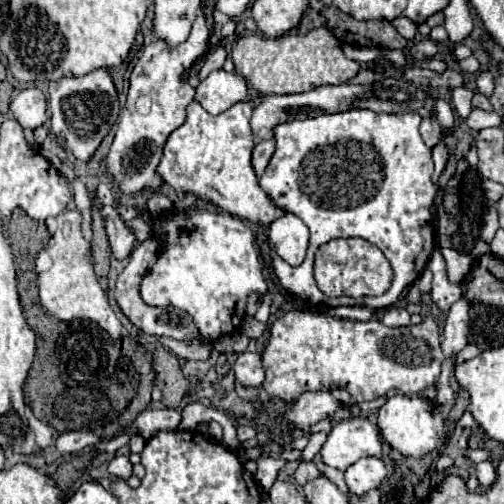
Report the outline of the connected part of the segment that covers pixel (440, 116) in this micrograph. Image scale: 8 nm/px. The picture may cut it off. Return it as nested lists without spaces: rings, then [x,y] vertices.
[[[436,100],[434,104],[436,108],[436,120],[440,122],[440,126],[448,132],[454,132],[454,110],[446,100]]]

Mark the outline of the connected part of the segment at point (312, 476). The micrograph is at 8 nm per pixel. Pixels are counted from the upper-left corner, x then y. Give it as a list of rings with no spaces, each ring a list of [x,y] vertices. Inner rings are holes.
[[[300,462],[300,466],[298,466],[296,472],[294,472],[294,480],[296,480],[300,486],[304,486],[304,484],[310,482],[310,480],[316,480],[318,476],[320,476],[320,472],[318,472],[318,468],[316,468],[314,462]]]

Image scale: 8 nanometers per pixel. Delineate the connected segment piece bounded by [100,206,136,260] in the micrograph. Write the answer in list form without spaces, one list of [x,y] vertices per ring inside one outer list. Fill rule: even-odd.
[[[102,206],[100,214],[106,224],[106,234],[108,234],[108,240],[112,246],[112,256],[118,260],[126,258],[134,248],[134,240],[136,240],[134,232],[124,224],[124,220],[118,216],[116,208]]]

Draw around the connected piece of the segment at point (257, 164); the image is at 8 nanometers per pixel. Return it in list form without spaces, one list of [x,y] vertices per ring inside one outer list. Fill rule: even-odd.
[[[262,140],[260,144],[254,146],[254,150],[252,150],[252,168],[254,168],[258,178],[262,176],[264,168],[268,166],[272,154],[274,154],[274,140]]]

